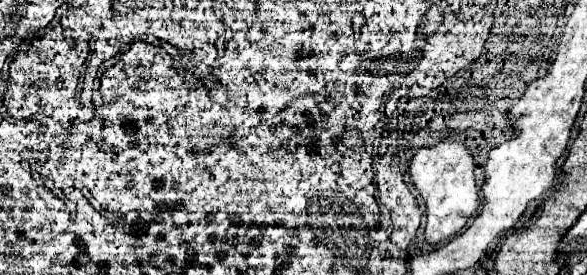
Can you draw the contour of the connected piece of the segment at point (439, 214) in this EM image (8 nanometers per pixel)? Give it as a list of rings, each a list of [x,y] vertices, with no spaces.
[[[449,141],[437,143],[433,149],[425,147],[415,153],[409,163],[409,173],[415,189],[421,193],[427,211],[427,225],[425,225],[425,241],[435,245],[441,241],[449,241],[457,235],[467,219],[479,207],[479,191],[475,187],[475,163],[465,145],[451,145]]]

